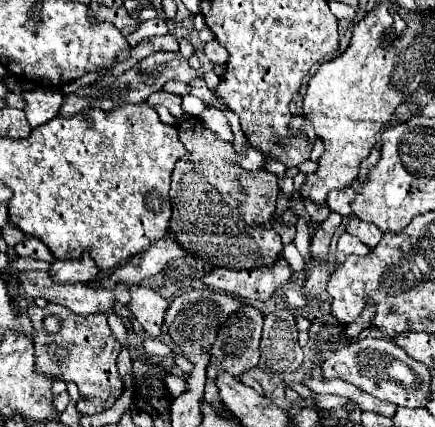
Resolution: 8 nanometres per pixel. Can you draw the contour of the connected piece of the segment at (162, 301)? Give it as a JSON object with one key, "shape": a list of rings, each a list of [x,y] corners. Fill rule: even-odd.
{"shape":[[[130,286],[130,296],[130,312],[150,336],[158,336],[164,322],[164,310],[170,306],[170,300],[144,286]]]}

